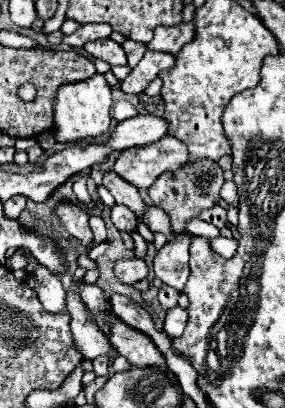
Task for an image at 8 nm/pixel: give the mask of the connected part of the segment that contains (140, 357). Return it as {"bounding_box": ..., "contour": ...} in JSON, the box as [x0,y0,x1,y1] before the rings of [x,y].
{"bounding_box":[109,316,167,370],"contour":[[[109,316],[109,320],[113,320],[109,340],[113,342],[113,348],[119,350],[121,356],[125,356],[133,366],[139,366],[139,368],[157,366],[157,368],[167,370],[167,366],[163,364],[163,356],[159,354],[151,338],[143,336],[143,332],[135,332],[133,328],[127,328],[115,316]]]}

